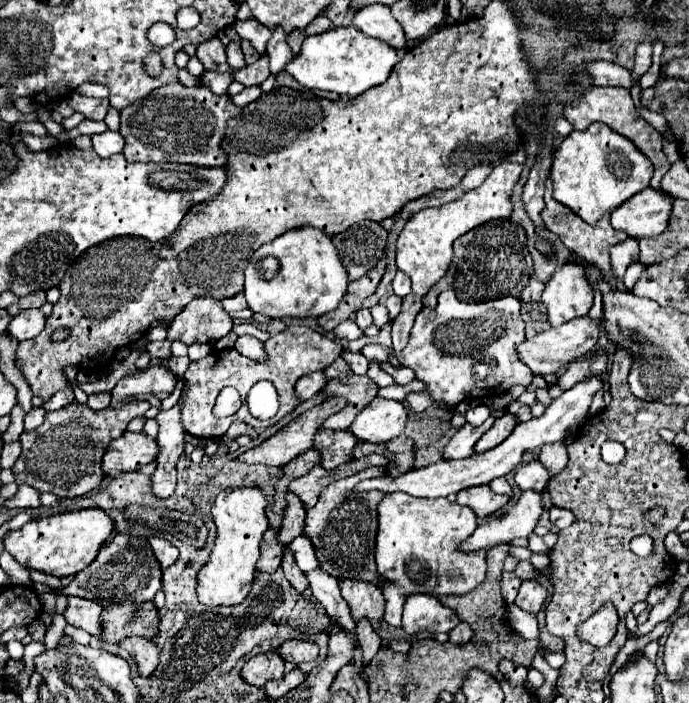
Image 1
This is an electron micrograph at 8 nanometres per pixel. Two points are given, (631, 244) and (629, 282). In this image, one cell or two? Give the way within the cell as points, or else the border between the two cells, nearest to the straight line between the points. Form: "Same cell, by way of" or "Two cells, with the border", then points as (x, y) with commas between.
Two cells, with the border (622, 280), (628, 267), (632, 263), (639, 261)

